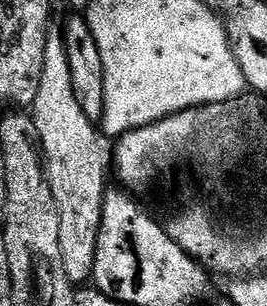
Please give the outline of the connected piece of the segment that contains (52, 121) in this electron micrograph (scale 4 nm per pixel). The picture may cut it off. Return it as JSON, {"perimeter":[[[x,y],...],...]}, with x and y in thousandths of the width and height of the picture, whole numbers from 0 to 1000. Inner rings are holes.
{"perimeter":[[[213,92],[187,95],[184,127],[176,131],[176,170],[161,170],[161,196],[154,199],[154,258],[146,261],[146,288],[131,301],[131,327],[116,350],[116,379],[131,392],[131,418],[146,418],[146,458],[154,461],[154,487],[169,497],[169,559],[184,578],[191,601],[191,627],[213,657],[213,676],[228,696],[221,719],[221,810],[236,824],[236,876],[251,886],[251,902],[281,928],[318,928],[345,912],[348,879],[356,876],[356,837],[363,833],[363,775],[371,771],[371,745],[378,742],[378,683],[393,663],[393,624],[401,598],[393,592],[416,582],[416,490],[401,474],[397,454],[386,448],[382,428],[333,389],[326,366],[311,366],[311,353],[296,353],[288,317],[266,278],[266,219],[251,209],[251,157],[232,101]]]}

